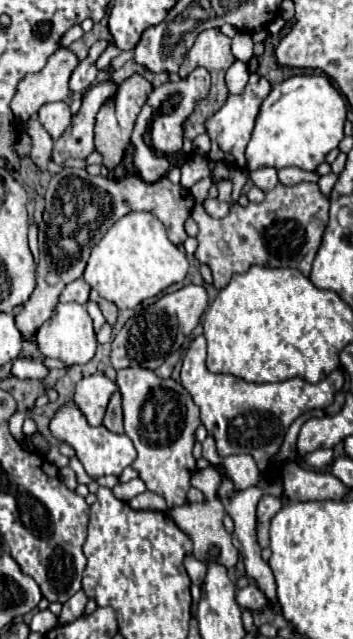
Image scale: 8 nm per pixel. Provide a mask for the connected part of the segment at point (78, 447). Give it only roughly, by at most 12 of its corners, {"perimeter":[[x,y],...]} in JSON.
{"perimeter":[[75,404],[55,414],[49,430],[73,446],[93,478],[135,460],[129,436],[89,426]]}

